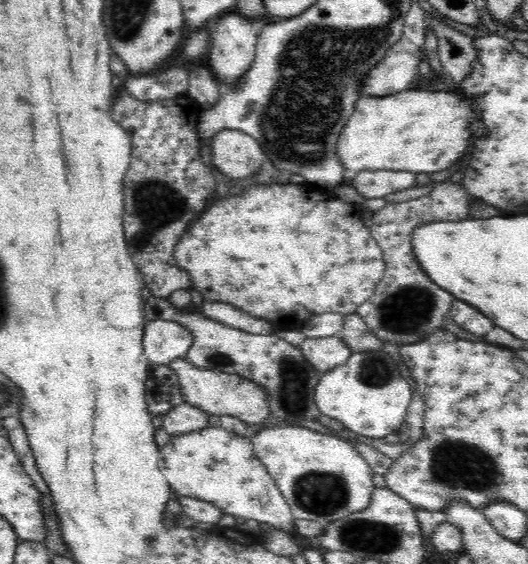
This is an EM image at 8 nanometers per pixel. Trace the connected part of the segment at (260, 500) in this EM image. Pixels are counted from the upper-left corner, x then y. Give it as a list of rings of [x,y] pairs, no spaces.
[[[207,427],[187,434],[172,435],[169,444],[160,448],[159,467],[177,496],[183,495],[213,503],[224,514],[232,514],[234,517],[239,516],[247,520],[257,520],[259,523],[265,522],[273,529],[288,533],[295,529],[296,518],[292,515],[290,506],[281,494],[273,477],[257,458],[249,435],[241,436],[225,430],[223,427]]]

